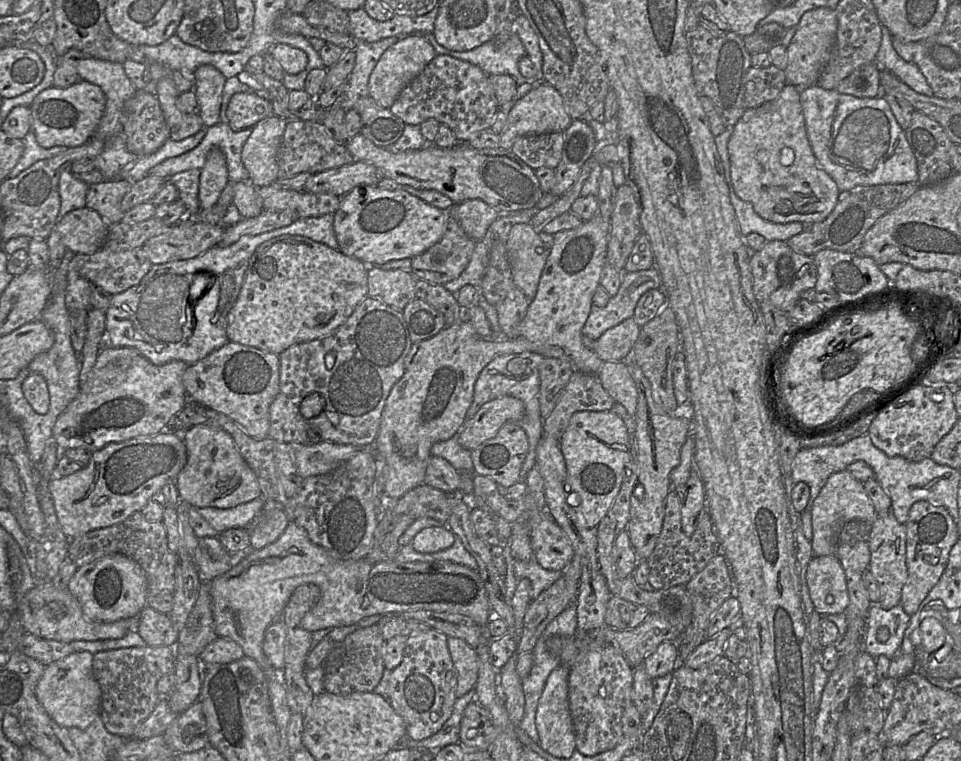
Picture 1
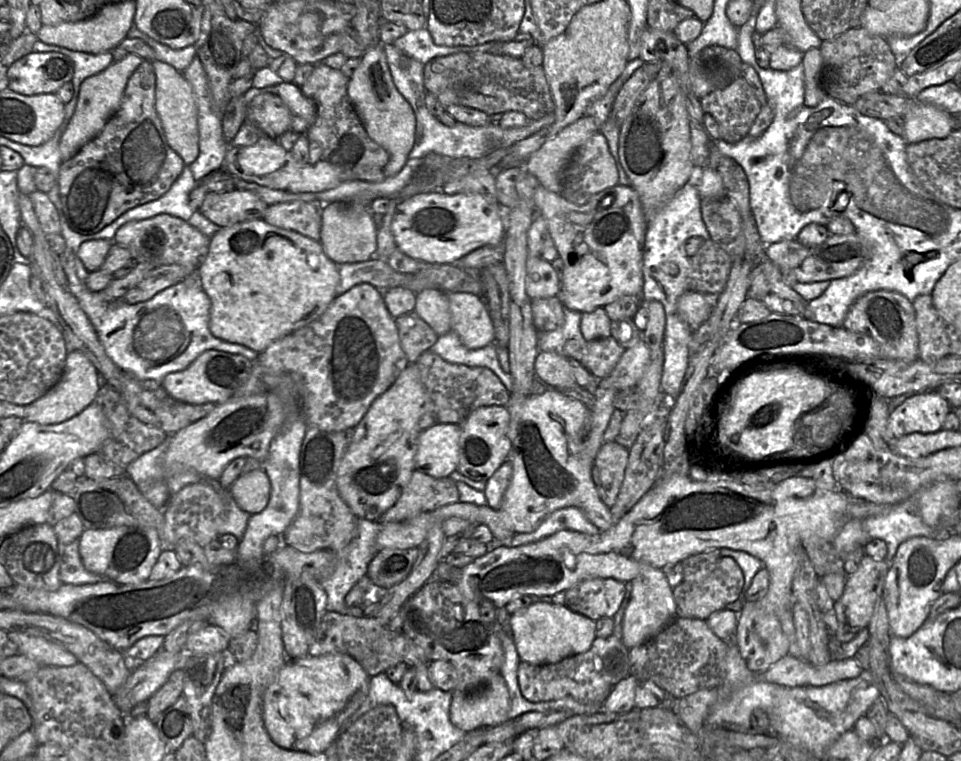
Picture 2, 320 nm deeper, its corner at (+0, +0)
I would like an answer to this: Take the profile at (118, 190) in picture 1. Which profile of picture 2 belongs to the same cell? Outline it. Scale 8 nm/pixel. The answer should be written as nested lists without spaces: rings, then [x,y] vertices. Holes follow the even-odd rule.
[[[168,214],[129,221],[117,230],[113,239],[116,244],[130,251],[135,262],[144,262],[154,267],[175,264],[183,269],[185,277],[197,272],[208,253],[210,240],[210,237],[187,221]]]

